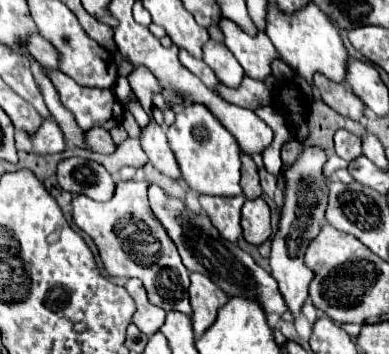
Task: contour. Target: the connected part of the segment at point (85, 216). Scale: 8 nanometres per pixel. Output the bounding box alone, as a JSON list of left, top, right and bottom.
[73,181,191,317]

